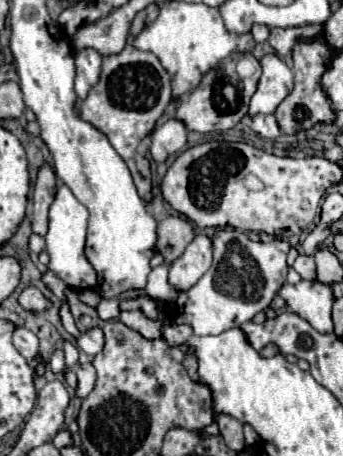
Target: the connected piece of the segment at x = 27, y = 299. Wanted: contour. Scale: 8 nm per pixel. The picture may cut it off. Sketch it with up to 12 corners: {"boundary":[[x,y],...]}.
{"boundary":[[29,286],[21,292],[19,304],[31,312],[51,308],[37,288]]}

